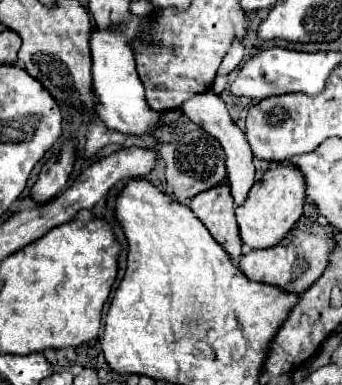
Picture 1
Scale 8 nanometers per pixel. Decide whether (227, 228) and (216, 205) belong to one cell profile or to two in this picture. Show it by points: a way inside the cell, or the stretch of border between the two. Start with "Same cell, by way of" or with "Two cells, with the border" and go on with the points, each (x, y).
Same cell, by way of (227, 212)

